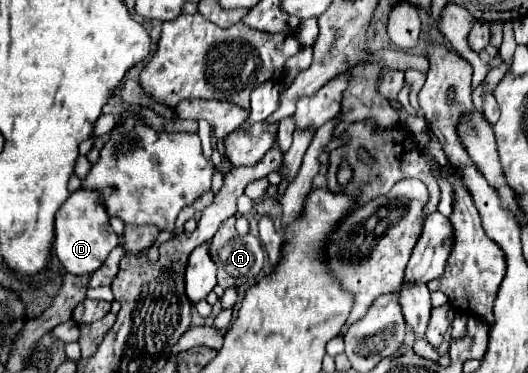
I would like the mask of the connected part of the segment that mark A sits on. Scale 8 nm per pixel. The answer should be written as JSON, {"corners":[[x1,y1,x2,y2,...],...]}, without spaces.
{"corners":[[236,217,226,219,220,225,220,229,216,231,216,235,212,237,212,255,214,255,214,261,218,265,218,285,222,289,250,283,252,279,258,277,258,273,262,271,262,263,264,263,264,251,262,251,258,237,254,237,250,233,244,237,238,235,234,229,234,223,236,223]]}

